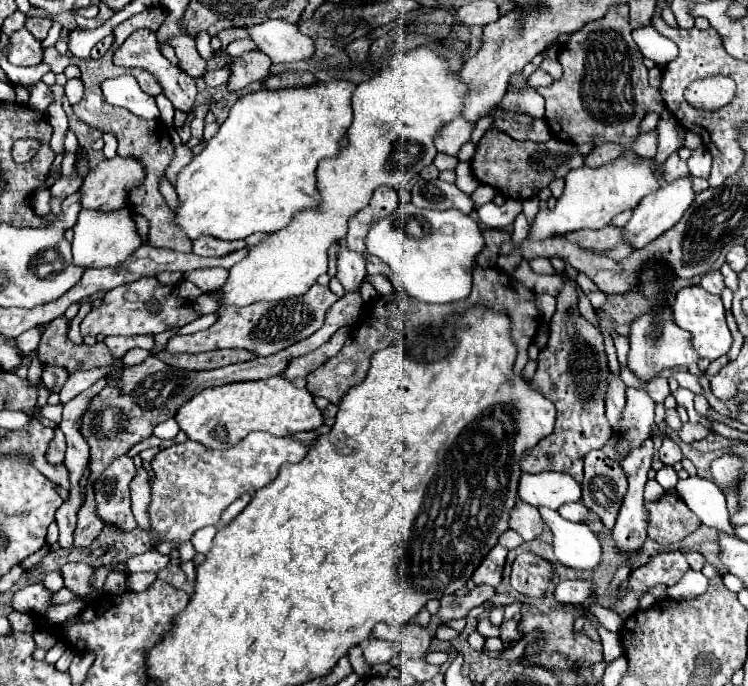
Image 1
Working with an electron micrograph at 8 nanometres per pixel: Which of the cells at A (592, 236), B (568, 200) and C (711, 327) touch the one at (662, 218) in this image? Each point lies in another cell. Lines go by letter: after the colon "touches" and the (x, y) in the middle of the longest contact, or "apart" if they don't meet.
A: touches (621, 235)
B: touches (647, 194)
C: apart

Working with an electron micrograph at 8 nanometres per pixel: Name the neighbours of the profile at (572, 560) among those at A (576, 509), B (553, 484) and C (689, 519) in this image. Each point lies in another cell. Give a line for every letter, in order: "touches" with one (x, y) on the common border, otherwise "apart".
A: touches (568, 519)
B: touches (547, 507)
C: apart

